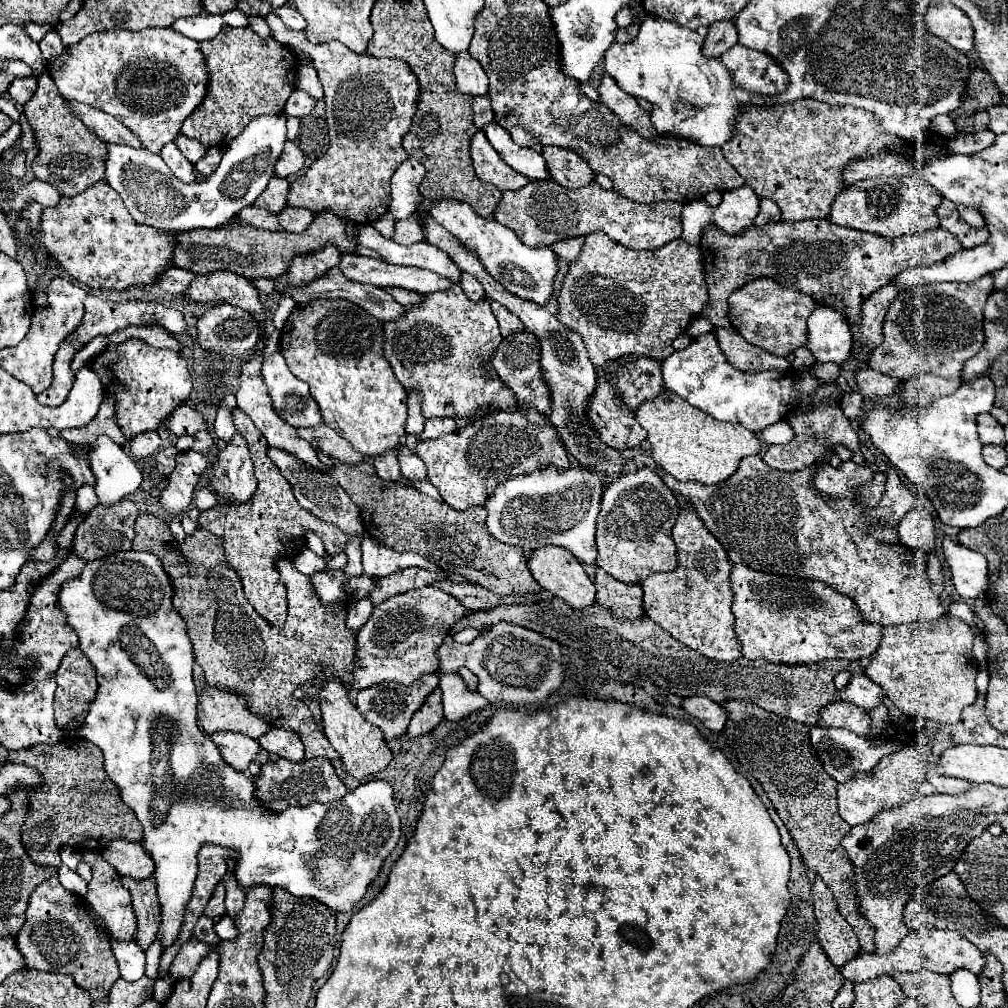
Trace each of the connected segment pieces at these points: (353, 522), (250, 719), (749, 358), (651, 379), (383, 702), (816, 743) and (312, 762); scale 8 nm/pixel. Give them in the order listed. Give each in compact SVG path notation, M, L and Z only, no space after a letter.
M270 447L268 456L273 463L277 463L281 475L291 483L293 493L295 493L295 499L299 501L299 505L301 505L303 509L307 509L309 513L313 513L315 517L319 517L319 519L323 519L323 521L333 523L333 525L339 527L343 533L347 533L349 541L347 541L345 553L347 553L349 561L347 561L347 565L343 567L345 577L349 579L349 577L359 577L359 575L363 575L363 567L361 567L361 545L359 545L359 543L361 543L359 535L363 533L363 523L361 523L361 515L359 515L357 505L345 495L343 487L341 487L329 473L319 473L319 471L315 471L315 469L303 465L303 463L297 461L293 455L289 455L289 453L281 451L281 449Z
M207 685L199 695L199 723L207 735L217 731L243 733L251 739L259 739L271 729L269 721L263 721L249 707L249 697L237 695L223 687Z
M723 327L713 331L717 337L717 343L727 357L727 361L735 367L741 369L743 373L755 373L755 371L793 371L793 365L785 357L777 357L773 353L767 353L765 349L759 349L751 343L747 343L735 329Z
M623 357L617 361L613 373L609 373L607 367L599 367L597 373L611 381L615 395L631 411L635 411L641 401L655 399L663 389L661 363L649 357Z
M425 673L423 677L419 677L419 681L415 681L411 685L399 685L397 681L377 683L373 687L359 689L355 693L355 705L369 723L373 723L375 727L379 727L383 731L385 739L395 739L395 737L401 737L407 733L413 713L425 703L425 699L429 697L429 693L433 693L437 683L439 683L439 677L435 673Z
M817 725L809 729L809 735L811 735L811 743L825 767L825 771L837 781L837 783L845 783L847 779L851 779L851 775L855 771L871 771L881 757L897 751L903 747L901 741L885 741L877 747L871 747L863 737L847 731L847 729L819 729Z
M325 757L303 759L303 761L287 761L287 759L280 758L278 761L265 763L261 771L263 771L261 777L255 779L255 787L257 787L257 795L259 795L257 799L263 801L263 805L275 813L283 811L285 807L291 807L291 805L309 805L313 801L319 801L319 803L337 801L339 797L343 797L347 793L345 785L337 777L331 761L327 761Z

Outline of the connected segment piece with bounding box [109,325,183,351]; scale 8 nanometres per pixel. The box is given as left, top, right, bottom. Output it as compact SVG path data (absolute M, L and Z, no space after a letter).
M151 325L151 327L127 327L127 329L121 329L121 331L115 331L109 335L109 345L117 345L117 343L123 343L125 339L131 339L131 337L139 337L143 339L145 343L149 343L151 347L163 347L163 349L173 349L173 351L181 351L181 343L169 335L165 329L159 329L157 325Z

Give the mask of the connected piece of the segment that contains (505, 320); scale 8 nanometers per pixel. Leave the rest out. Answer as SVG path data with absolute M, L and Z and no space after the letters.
M489 301L489 303L491 303L493 315L495 315L497 321L499 321L499 329L501 329L501 335L503 335L503 337L509 337L509 335L515 335L515 333L523 333L523 331L525 331L523 323L521 323L507 307L503 307L503 305L497 303L497 301Z

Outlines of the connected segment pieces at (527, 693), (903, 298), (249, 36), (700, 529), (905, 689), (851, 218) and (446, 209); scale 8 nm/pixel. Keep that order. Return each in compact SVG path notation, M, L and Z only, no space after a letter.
M497 623L493 629L463 629L453 637L457 643L443 643L441 645L441 655L439 655L439 669L437 675L441 673L457 673L459 667L467 667L479 677L479 693L491 701L493 705L529 705L529 703L545 703L549 695L553 695L565 681L565 667L563 667L563 653L561 645L553 639L543 637L541 633L529 631L525 627L517 627L511 623Z
M993 275L975 283L931 283L901 291L887 309L883 343L869 357L869 367L899 381L923 373L959 379L963 363L983 347L983 305L993 291Z
M227 27L213 39L201 41L199 49L205 53L205 65L209 71L207 97L199 109L183 121L181 133L201 141L205 147L225 149L251 119L267 113L283 113L283 105L295 89L295 73L299 61L287 45L271 37L259 37L247 27Z
M683 509L673 527L673 541L677 545L677 567L669 573L649 575L643 581L643 609L657 625L661 625L669 635L673 635L683 645L699 651L701 655L717 661L735 661L741 657L741 645L735 637L735 615L731 611L731 561L727 561L727 551L709 533L703 521L691 509Z
M941 617L927 623L887 625L883 629L883 641L865 669L867 677L877 685L881 685L887 691L889 699L895 703L895 707L899 707L905 715L913 719L929 719L937 725L959 723L961 711L967 705L975 703L977 671L979 671L979 665L973 655L973 631L963 621L951 619L951 617Z
M923 175L863 179L835 197L829 219L841 227L855 227L883 237L901 237L937 227L939 219L935 219L935 209L939 207L939 201L943 201L943 195L923 181Z
M445 197L439 201L433 201L431 205L431 215L433 219L447 227L447 231L457 237L457 241L467 249L473 251L479 261L483 261L487 273L499 281L509 293L521 297L521 299L531 299L535 303L547 303L553 291L553 277L557 273L557 257L551 251L551 247L527 247L523 241L519 241L517 233L513 229L507 229L505 225L499 225L495 219L483 219L479 217L471 205Z

